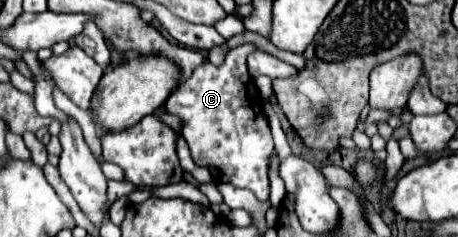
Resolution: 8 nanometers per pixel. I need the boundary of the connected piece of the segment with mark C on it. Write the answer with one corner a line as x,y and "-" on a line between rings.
243,44
227,52
225,62
221,66
213,66
211,62
205,62
199,66
193,76
165,102
165,108
169,114
179,116
185,126
183,126
183,138
189,144
191,156
197,166
209,168
211,176
221,182
229,182
237,188
247,188
251,190
259,200
269,198
269,154
273,152
273,136
269,130
269,122
263,116
263,106
259,92
255,88
253,78
247,72
247,56
257,50
255,44

